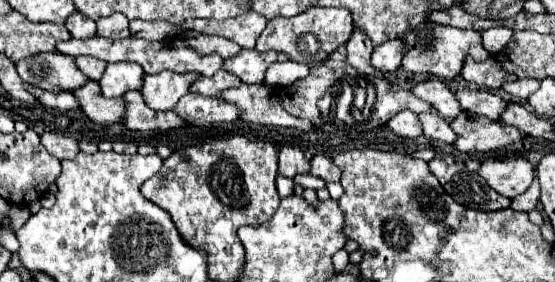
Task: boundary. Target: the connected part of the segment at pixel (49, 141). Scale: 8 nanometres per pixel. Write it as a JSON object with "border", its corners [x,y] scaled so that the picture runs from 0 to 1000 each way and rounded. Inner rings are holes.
{"border":[[[77,468],[74,475],[74,511],[85,525],[88,546],[95,546],[99,560],[106,567],[117,567],[117,560],[135,560],[142,546],[142,518],[139,518],[139,496],[135,489],[121,489],[114,482],[110,468]]]}

